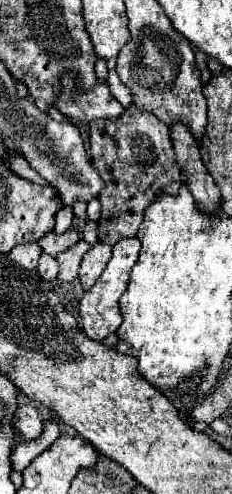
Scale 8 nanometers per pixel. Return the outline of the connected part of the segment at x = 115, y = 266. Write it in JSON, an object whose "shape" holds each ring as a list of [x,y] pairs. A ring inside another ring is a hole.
{"shape":[[[138,238],[118,240],[118,244],[114,244],[114,254],[112,254],[112,260],[108,262],[106,270],[96,280],[92,290],[84,292],[84,296],[80,300],[80,316],[82,316],[82,326],[84,326],[86,336],[90,336],[92,340],[102,342],[108,334],[112,334],[120,328],[122,314],[120,314],[120,308],[118,308],[118,300],[124,294],[124,290],[128,288],[132,267],[138,260],[138,250],[140,250],[140,240]]]}

